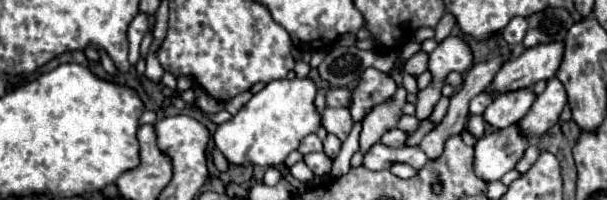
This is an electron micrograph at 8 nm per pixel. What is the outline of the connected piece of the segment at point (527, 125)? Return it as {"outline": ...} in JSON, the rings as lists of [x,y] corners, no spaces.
{"outline":[[[552,77],[548,81],[546,91],[538,95],[536,103],[530,107],[530,111],[520,121],[522,131],[530,139],[544,135],[560,119],[560,113],[562,113],[566,101],[568,101],[568,97],[566,97],[564,85],[556,77]]]}

